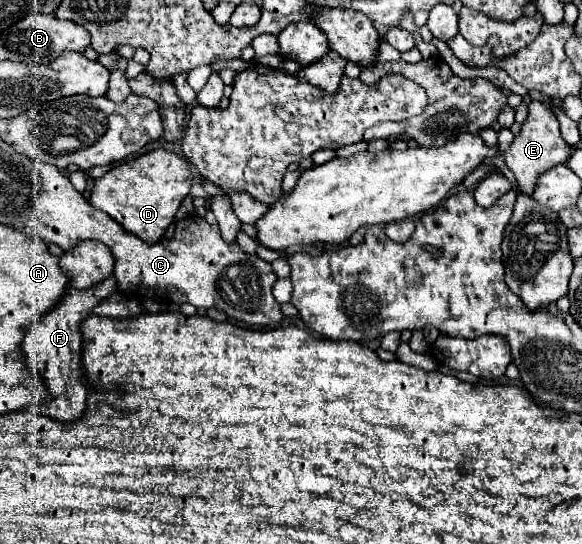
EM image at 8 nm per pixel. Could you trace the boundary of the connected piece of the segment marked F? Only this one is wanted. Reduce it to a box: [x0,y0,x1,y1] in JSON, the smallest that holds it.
[23,275,117,423]

